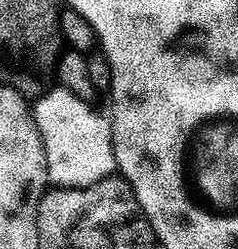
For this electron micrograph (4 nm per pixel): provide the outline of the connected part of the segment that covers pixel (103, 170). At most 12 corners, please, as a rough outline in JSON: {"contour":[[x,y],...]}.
{"contour":[[63,86],[34,104],[49,181],[117,171],[114,128]]}

